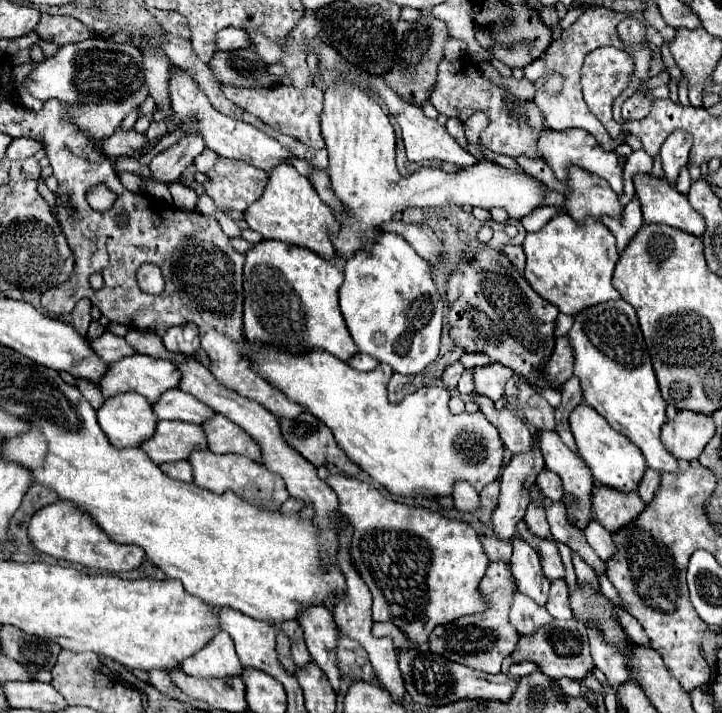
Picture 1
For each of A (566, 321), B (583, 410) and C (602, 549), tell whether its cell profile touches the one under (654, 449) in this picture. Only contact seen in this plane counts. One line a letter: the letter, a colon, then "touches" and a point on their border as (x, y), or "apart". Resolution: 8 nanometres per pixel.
A: touches (571, 325)
B: touches (617, 431)
C: apart

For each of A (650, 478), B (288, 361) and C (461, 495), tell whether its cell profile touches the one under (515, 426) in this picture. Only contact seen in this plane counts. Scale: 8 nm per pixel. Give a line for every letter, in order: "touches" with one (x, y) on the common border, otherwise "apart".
A: apart
B: touches (493, 425)
C: apart

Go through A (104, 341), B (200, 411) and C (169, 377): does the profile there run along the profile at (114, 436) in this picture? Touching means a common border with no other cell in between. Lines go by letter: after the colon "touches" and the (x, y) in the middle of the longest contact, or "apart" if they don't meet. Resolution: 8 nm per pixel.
A: apart
B: touches (153, 413)
C: touches (132, 391)

